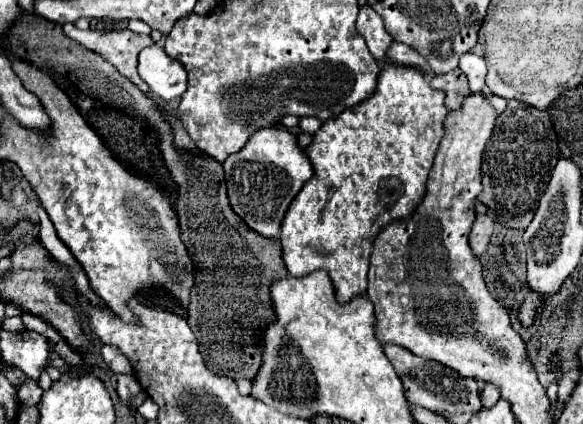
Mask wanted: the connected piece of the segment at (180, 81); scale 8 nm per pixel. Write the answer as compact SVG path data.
M158 44L140 52L138 74L162 100L178 98L186 90L188 76L184 66L178 60L168 58L168 54Z

